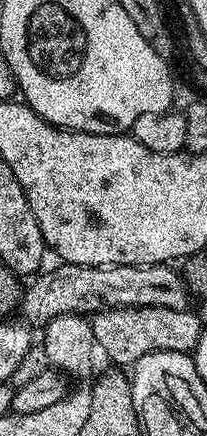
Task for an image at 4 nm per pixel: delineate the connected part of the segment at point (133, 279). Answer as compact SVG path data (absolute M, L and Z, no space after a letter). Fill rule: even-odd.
M60 263L57 266L57 269L50 270L51 268L49 268L47 271L41 272L31 282L33 285L29 284L24 290L22 317L29 326L43 327L49 325L55 317L66 313L95 315L102 309L137 309L138 307L187 309L190 305L188 302L190 294L183 276L177 270L175 273L172 270L175 268L168 263L163 265L70 265Z

